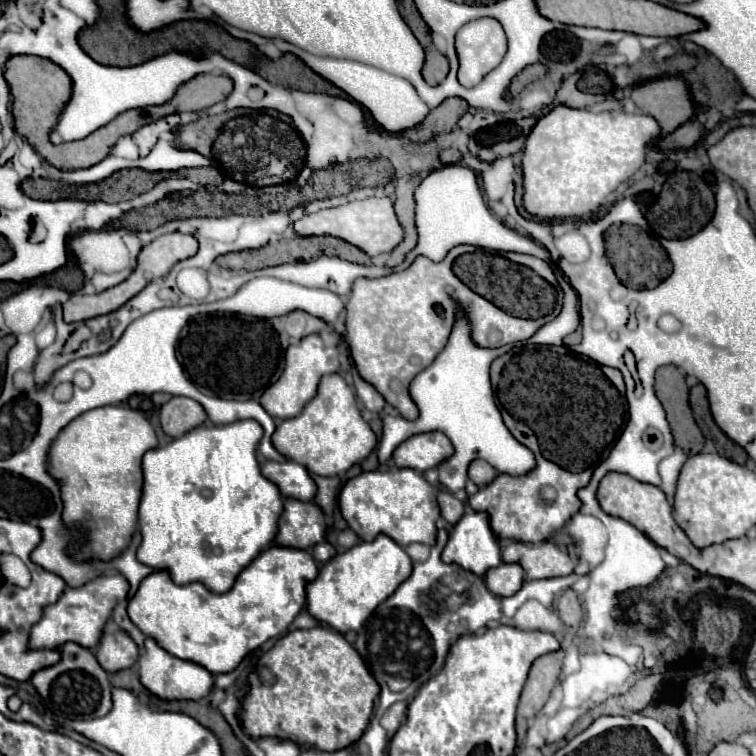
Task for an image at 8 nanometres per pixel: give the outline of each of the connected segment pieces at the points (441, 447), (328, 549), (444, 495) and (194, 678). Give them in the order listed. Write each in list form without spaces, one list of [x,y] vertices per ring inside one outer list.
[[[427,432],[411,436],[403,444],[399,444],[393,452],[393,462],[397,464],[397,468],[425,472],[429,468],[437,468],[437,464],[451,454],[453,446],[443,432]]]
[[[321,542],[321,544],[315,544],[313,548],[309,548],[309,554],[311,554],[319,564],[325,564],[325,562],[329,562],[329,560],[337,554],[337,550],[335,550],[335,546],[329,544],[329,542]]]
[[[441,490],[437,494],[437,504],[441,508],[441,516],[449,522],[449,524],[455,524],[461,516],[463,516],[463,502],[457,500],[451,492],[447,490]]]
[[[153,638],[145,640],[145,654],[139,656],[139,674],[141,684],[155,696],[163,700],[201,700],[207,698],[215,680],[209,670],[195,662],[183,662],[171,654],[167,654]]]

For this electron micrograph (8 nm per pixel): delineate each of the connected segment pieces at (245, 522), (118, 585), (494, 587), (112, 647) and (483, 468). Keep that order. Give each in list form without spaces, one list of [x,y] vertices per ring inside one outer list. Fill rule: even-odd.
[[[237,420],[221,426],[197,426],[165,446],[143,456],[143,498],[139,506],[141,546],[137,560],[153,570],[167,570],[175,584],[201,582],[213,592],[227,592],[239,572],[273,544],[283,512],[279,488],[261,474],[257,446],[263,428],[257,420]]]
[[[109,574],[109,576],[97,576],[83,586],[71,588],[67,586],[57,600],[57,604],[51,604],[43,610],[43,618],[31,628],[29,646],[31,648],[59,648],[65,642],[77,642],[81,646],[93,648],[99,642],[101,630],[113,612],[115,604],[123,600],[129,592],[129,582],[123,574]]]
[[[499,564],[485,574],[485,584],[495,596],[511,596],[523,584],[523,568],[519,564]]]
[[[117,630],[113,634],[105,632],[101,636],[101,642],[97,646],[95,656],[107,672],[117,672],[123,668],[131,668],[137,662],[139,650],[127,632]]]
[[[475,460],[469,466],[469,480],[473,480],[477,486],[489,484],[495,476],[497,476],[497,470],[491,464],[483,462],[483,460]]]

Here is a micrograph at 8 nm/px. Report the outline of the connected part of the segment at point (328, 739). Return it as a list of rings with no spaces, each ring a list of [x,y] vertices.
[[[323,626],[287,632],[283,638],[277,640],[277,644],[267,654],[261,656],[261,662],[269,664],[269,670],[275,674],[275,684],[263,686],[259,676],[253,676],[250,680],[249,675],[247,679],[249,692],[243,698],[243,710],[239,714],[243,728],[253,738],[277,736],[333,752],[355,742],[369,726],[373,704],[379,694],[379,684],[365,668],[357,650],[343,638],[343,634]]]

